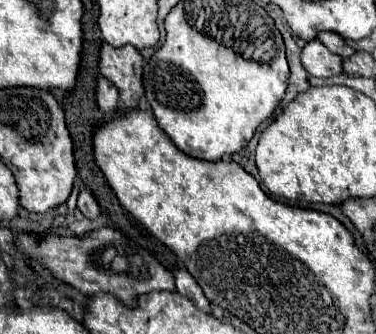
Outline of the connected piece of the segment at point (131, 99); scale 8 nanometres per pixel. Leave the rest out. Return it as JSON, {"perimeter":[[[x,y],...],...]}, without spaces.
{"perimeter":[[[109,43],[101,45],[99,71],[119,89],[121,103],[129,109],[137,107],[139,95],[143,95],[143,83],[141,83],[143,65],[145,59],[131,45],[123,47],[111,47]]]}

